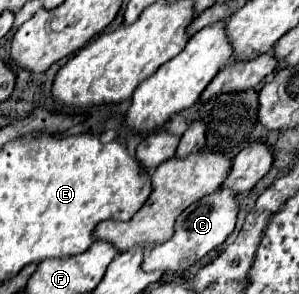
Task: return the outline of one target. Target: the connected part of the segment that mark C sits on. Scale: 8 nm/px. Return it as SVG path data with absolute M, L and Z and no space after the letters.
M218 188L216 192L204 196L202 200L194 202L190 208L186 208L178 220L176 220L176 232L174 236L160 244L154 246L146 258L144 258L144 270L172 270L172 272L182 272L184 268L192 266L200 258L204 258L210 250L218 248L234 230L236 226L236 216L240 210L240 202L236 198L234 190L228 188Z

